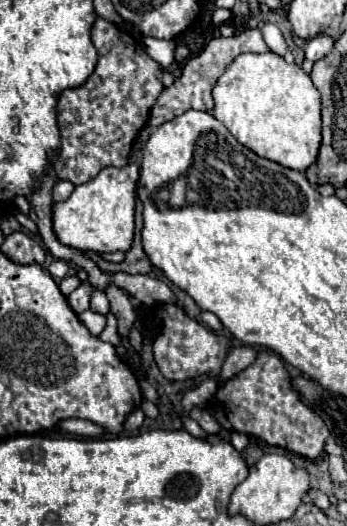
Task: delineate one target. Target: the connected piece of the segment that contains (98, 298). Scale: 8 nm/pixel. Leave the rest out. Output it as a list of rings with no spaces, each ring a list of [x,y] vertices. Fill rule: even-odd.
[[[95,287],[91,289],[91,311],[103,313],[103,315],[109,313],[109,301],[107,301],[105,293],[99,291],[99,289],[95,289]]]

